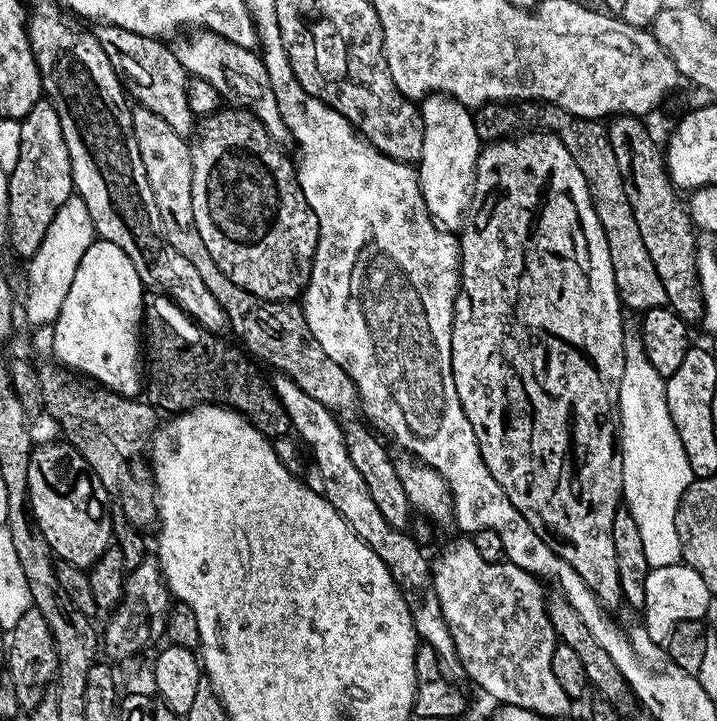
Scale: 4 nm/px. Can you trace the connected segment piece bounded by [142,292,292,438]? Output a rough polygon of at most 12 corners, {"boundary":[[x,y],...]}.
{"boundary":[[158,292],[144,302],[147,403],[292,423],[269,377]]}

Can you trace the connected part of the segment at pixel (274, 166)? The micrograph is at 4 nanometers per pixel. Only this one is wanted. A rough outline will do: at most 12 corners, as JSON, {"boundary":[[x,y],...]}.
{"boundary":[[254,113],[190,144],[194,226],[263,300],[310,278],[318,218]]}

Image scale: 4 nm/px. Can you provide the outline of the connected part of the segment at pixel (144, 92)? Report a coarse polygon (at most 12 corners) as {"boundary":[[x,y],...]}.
{"boundary":[[93,33],[135,103],[179,137],[196,130],[190,77],[157,37]]}

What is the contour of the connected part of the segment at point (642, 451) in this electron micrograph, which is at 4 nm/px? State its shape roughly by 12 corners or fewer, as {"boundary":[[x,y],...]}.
{"boundary":[[624,337],[622,500],[649,568],[681,563],[694,479],[666,380]]}

